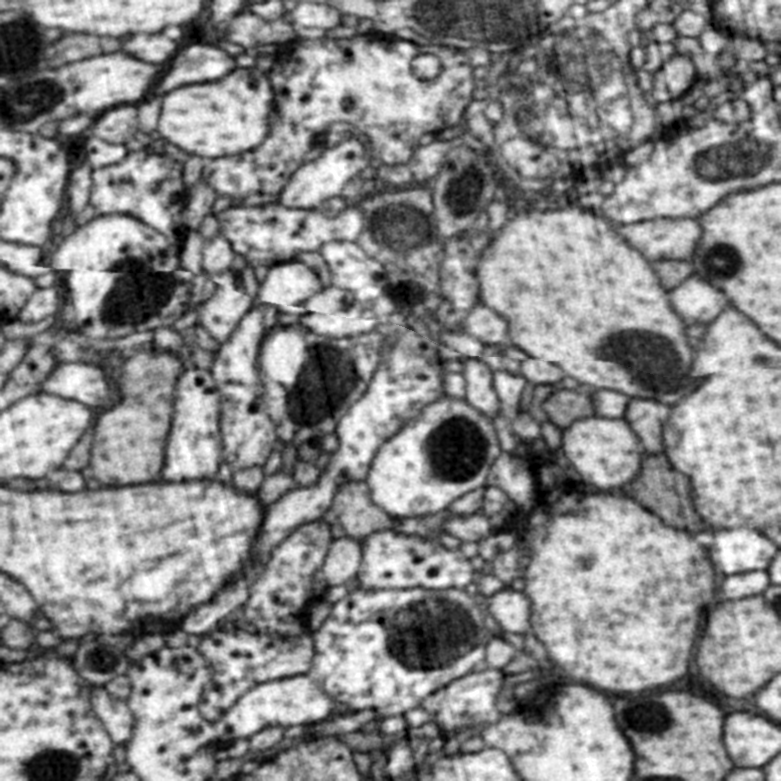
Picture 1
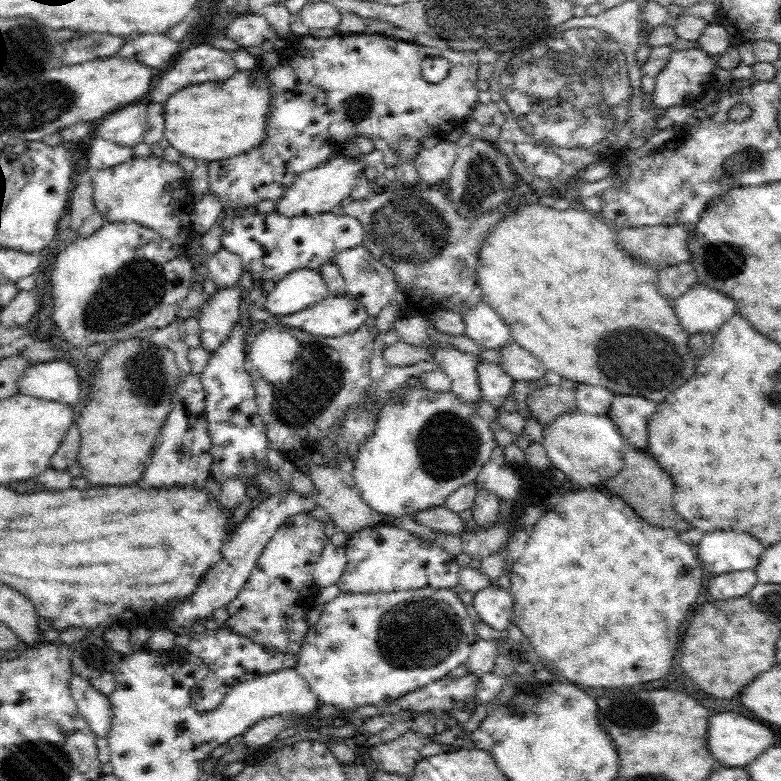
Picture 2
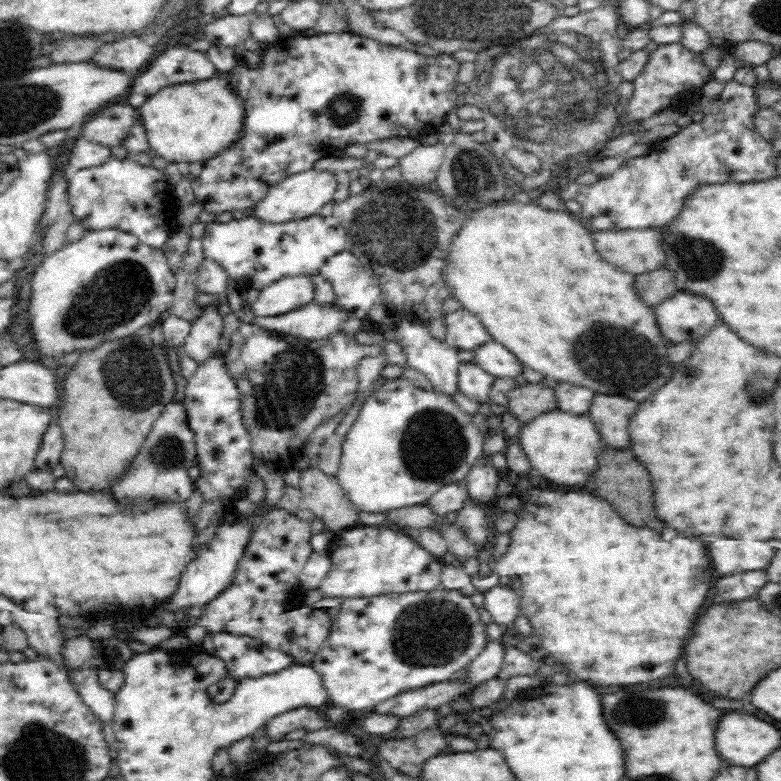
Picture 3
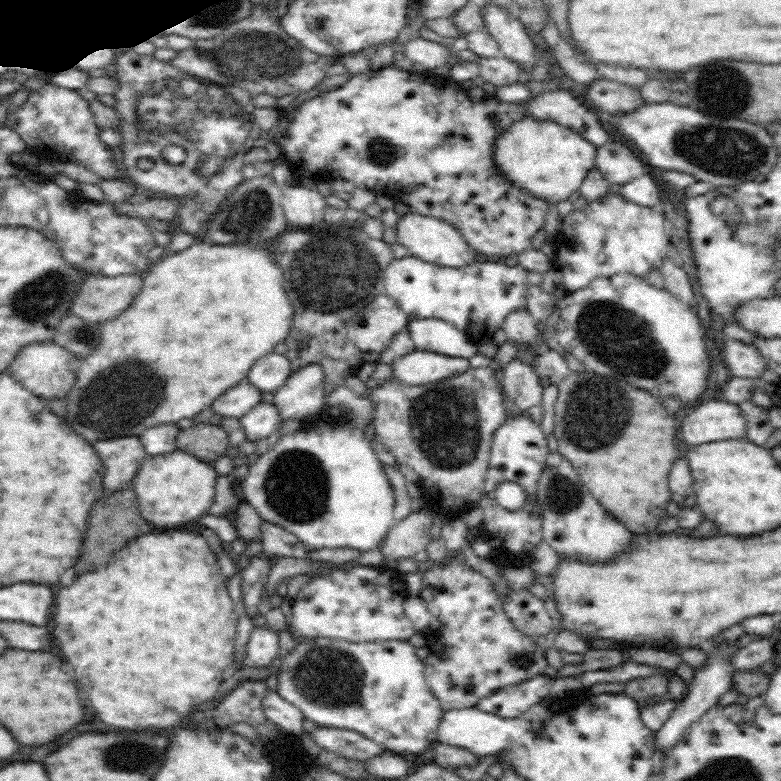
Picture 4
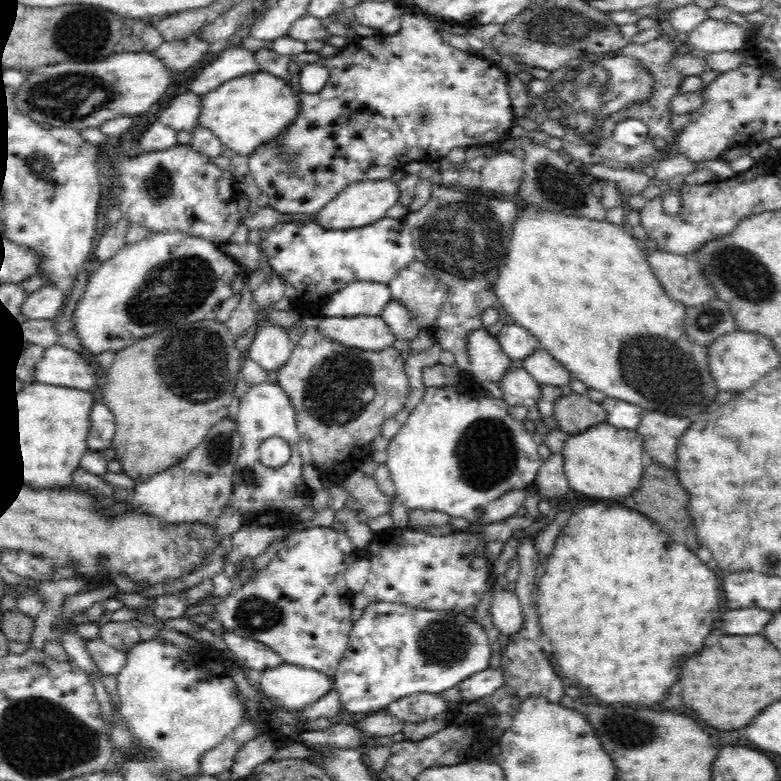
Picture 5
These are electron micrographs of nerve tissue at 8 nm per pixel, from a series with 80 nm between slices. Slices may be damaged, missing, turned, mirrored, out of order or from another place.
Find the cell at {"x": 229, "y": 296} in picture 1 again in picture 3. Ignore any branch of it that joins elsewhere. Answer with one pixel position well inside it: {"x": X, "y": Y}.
{"x": 204, "y": 341}

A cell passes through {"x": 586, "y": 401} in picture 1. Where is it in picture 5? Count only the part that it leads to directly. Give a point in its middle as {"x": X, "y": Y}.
{"x": 573, "y": 413}

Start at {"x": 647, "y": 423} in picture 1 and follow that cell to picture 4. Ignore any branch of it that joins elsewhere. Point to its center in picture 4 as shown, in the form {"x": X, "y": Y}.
{"x": 123, "y": 457}

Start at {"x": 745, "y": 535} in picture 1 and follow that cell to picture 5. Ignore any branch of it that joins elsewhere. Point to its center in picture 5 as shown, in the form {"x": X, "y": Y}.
{"x": 743, "y": 589}

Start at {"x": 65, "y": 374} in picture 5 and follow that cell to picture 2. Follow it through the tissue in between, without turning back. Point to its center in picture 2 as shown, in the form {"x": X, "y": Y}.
{"x": 58, "y": 382}

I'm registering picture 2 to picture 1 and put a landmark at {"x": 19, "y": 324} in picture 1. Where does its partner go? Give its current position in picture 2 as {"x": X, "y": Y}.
{"x": 9, "y": 323}

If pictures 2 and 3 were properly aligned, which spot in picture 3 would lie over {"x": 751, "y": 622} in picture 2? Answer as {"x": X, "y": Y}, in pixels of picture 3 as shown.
{"x": 765, "y": 621}

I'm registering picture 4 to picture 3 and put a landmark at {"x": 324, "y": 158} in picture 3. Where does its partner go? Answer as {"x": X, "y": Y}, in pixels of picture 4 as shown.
{"x": 401, "y": 199}

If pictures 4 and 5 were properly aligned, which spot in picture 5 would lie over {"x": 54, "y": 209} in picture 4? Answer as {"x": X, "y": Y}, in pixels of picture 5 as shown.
{"x": 747, "y": 192}

